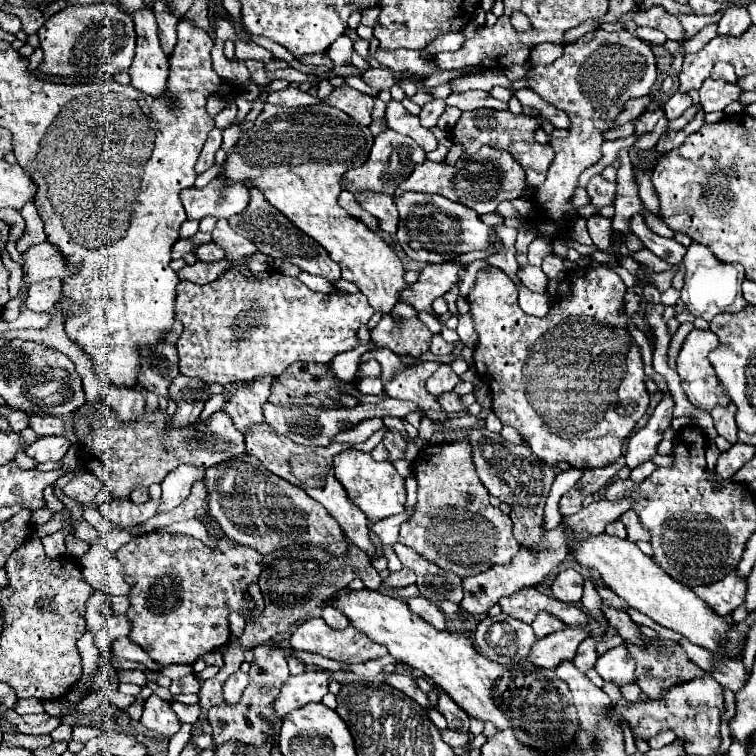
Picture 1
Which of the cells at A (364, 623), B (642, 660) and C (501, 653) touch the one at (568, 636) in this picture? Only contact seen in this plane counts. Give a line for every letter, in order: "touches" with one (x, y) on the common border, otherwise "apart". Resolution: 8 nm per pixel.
A: touches (538, 666)
B: apart
C: touches (530, 648)

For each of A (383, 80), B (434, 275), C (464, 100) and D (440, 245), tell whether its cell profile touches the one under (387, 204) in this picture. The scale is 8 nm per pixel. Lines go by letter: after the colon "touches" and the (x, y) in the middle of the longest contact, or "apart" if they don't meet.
A: apart
B: apart
C: apart
D: touches (398, 217)

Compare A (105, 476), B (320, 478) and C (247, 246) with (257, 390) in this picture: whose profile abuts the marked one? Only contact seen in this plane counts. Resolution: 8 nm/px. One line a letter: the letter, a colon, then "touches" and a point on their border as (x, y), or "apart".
A: touches (232, 422)
B: touches (254, 425)
C: touches (265, 374)

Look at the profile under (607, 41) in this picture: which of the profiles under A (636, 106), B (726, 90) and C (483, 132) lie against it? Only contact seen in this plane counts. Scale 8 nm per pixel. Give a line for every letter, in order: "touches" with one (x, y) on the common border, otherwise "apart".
A: touches (625, 105)
B: apart
C: touches (549, 165)

